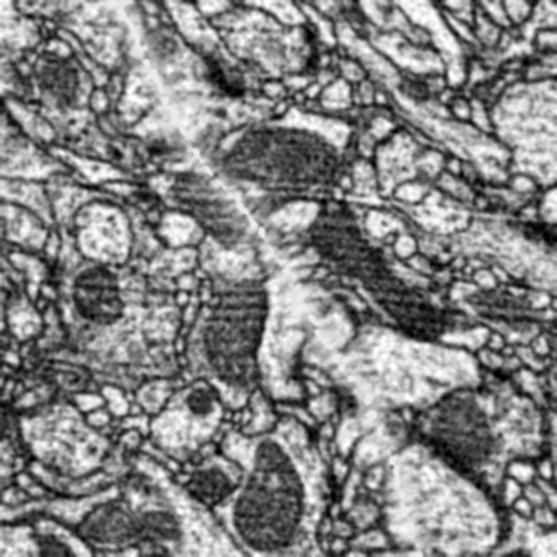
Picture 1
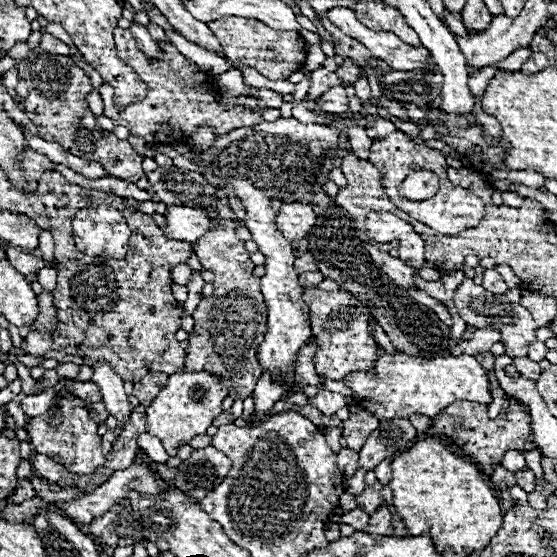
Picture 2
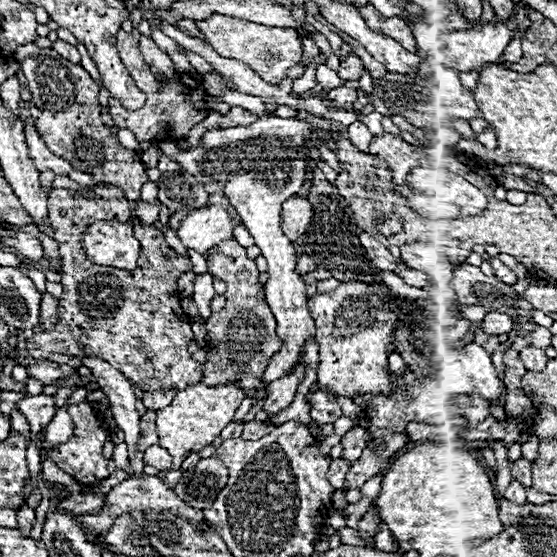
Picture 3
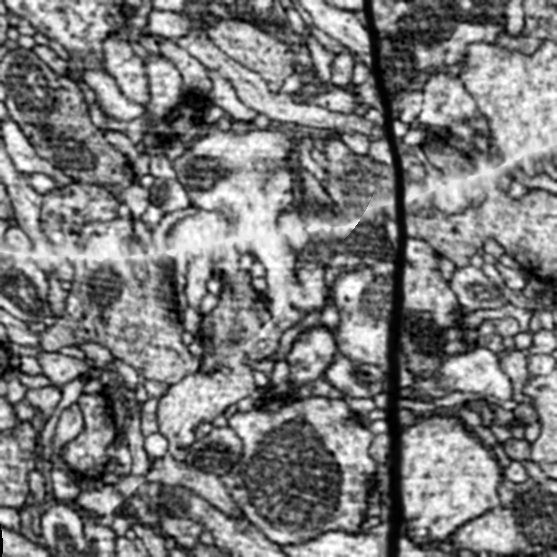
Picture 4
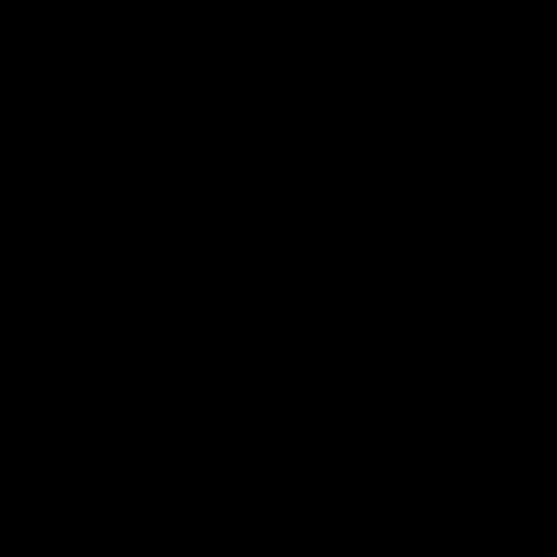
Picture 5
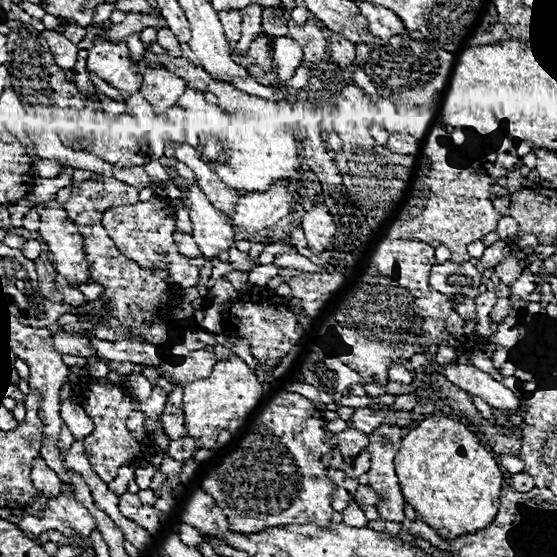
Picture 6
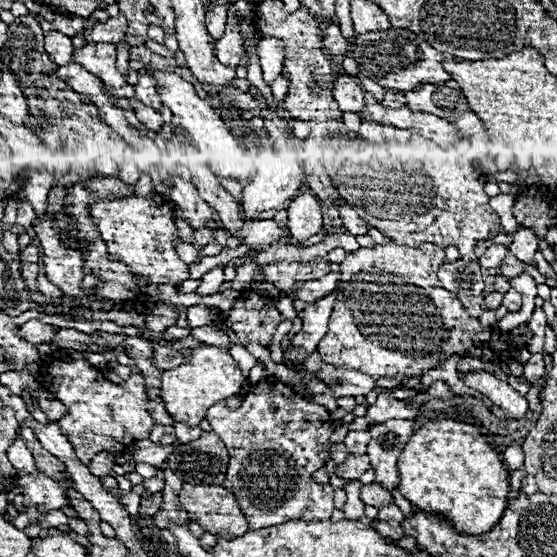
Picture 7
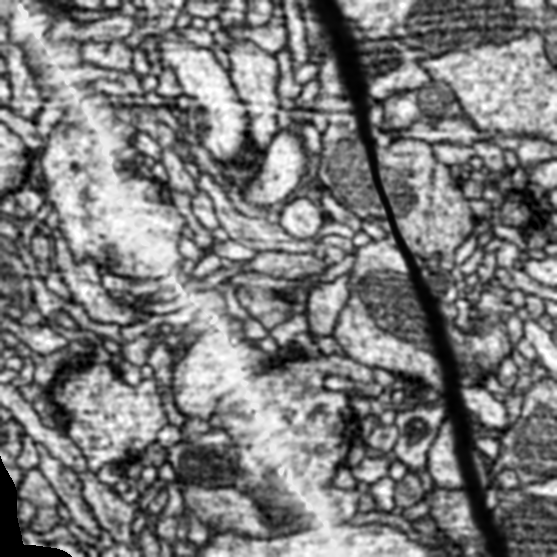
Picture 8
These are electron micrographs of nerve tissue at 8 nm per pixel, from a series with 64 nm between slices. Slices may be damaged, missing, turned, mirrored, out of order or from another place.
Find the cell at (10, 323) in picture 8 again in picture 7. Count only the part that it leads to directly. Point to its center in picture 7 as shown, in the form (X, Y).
(35, 332)

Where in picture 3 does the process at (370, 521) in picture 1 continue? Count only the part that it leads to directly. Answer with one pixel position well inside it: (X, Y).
(353, 512)

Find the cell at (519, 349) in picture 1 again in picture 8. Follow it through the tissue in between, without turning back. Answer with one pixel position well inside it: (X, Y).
(507, 374)

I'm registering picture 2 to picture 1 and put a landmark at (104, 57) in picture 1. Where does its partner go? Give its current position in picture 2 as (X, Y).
(96, 56)

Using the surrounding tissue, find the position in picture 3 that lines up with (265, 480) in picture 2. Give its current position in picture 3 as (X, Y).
(261, 493)

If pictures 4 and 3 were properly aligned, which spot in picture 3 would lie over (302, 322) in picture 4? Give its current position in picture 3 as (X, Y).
(288, 342)

